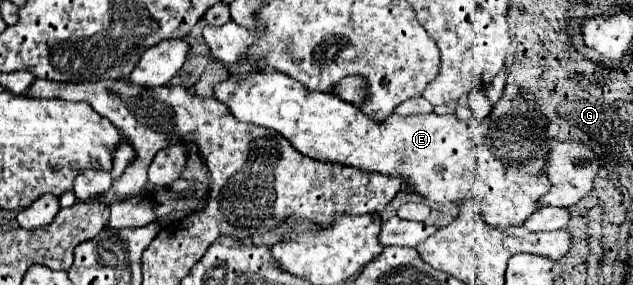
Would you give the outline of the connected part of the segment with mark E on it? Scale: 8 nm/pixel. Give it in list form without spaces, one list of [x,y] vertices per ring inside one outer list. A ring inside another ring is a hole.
[[[251,71],[239,77],[229,75],[227,81],[215,85],[215,97],[229,107],[235,119],[281,133],[299,153],[311,159],[353,165],[369,173],[403,175],[411,189],[437,203],[459,203],[465,197],[473,197],[483,209],[483,219],[495,229],[523,225],[525,217],[537,211],[535,201],[539,199],[539,195],[549,191],[549,181],[545,177],[545,155],[549,151],[549,137],[543,129],[539,129],[535,121],[535,109],[531,107],[533,101],[527,101],[523,97],[501,97],[491,115],[479,121],[479,127],[477,119],[463,123],[455,115],[439,117],[435,113],[415,117],[393,115],[383,125],[379,125],[363,115],[355,105],[345,103],[335,95],[309,93],[299,81],[277,71]]]

